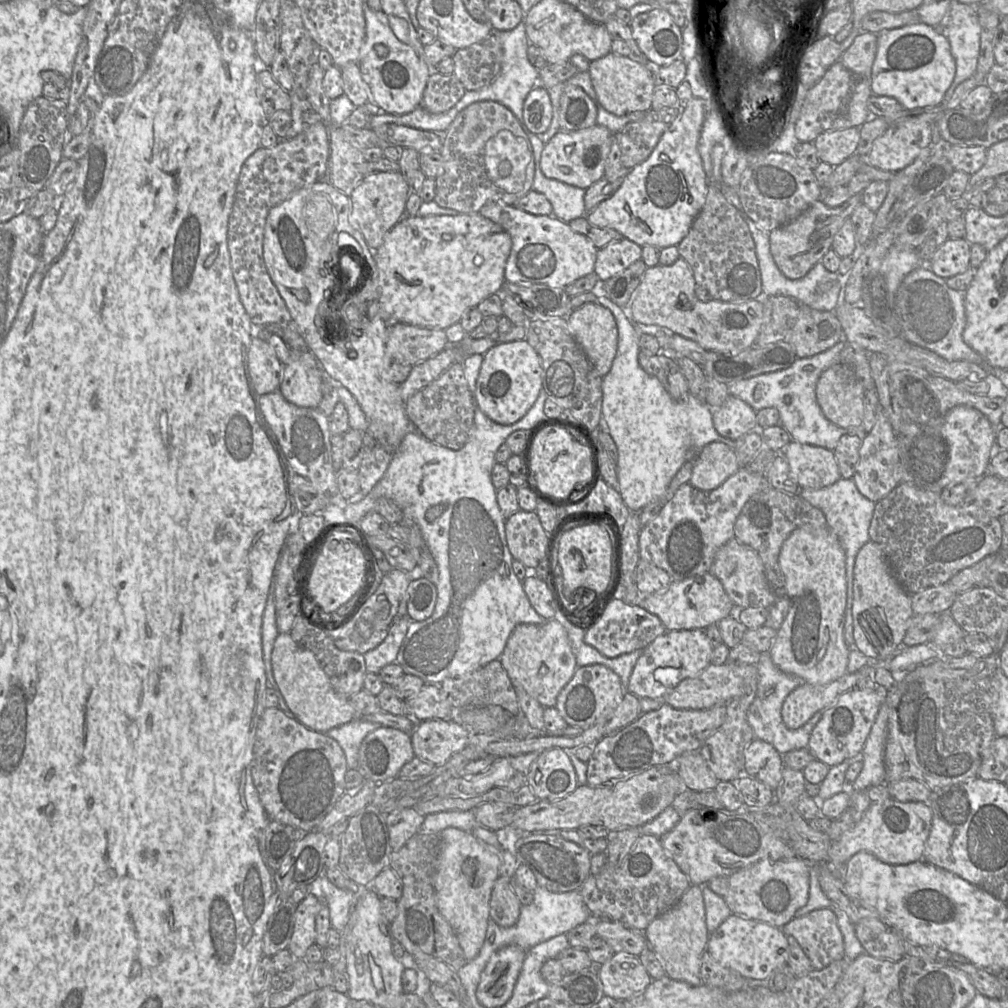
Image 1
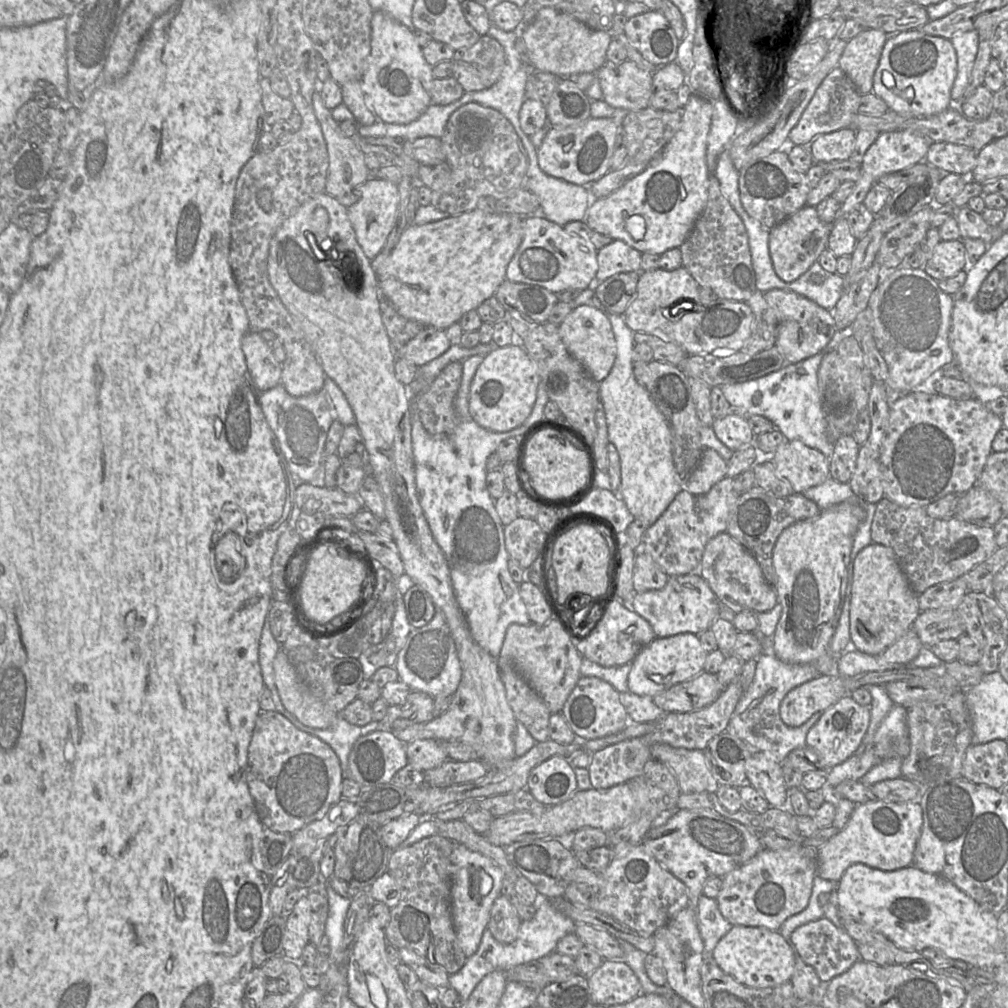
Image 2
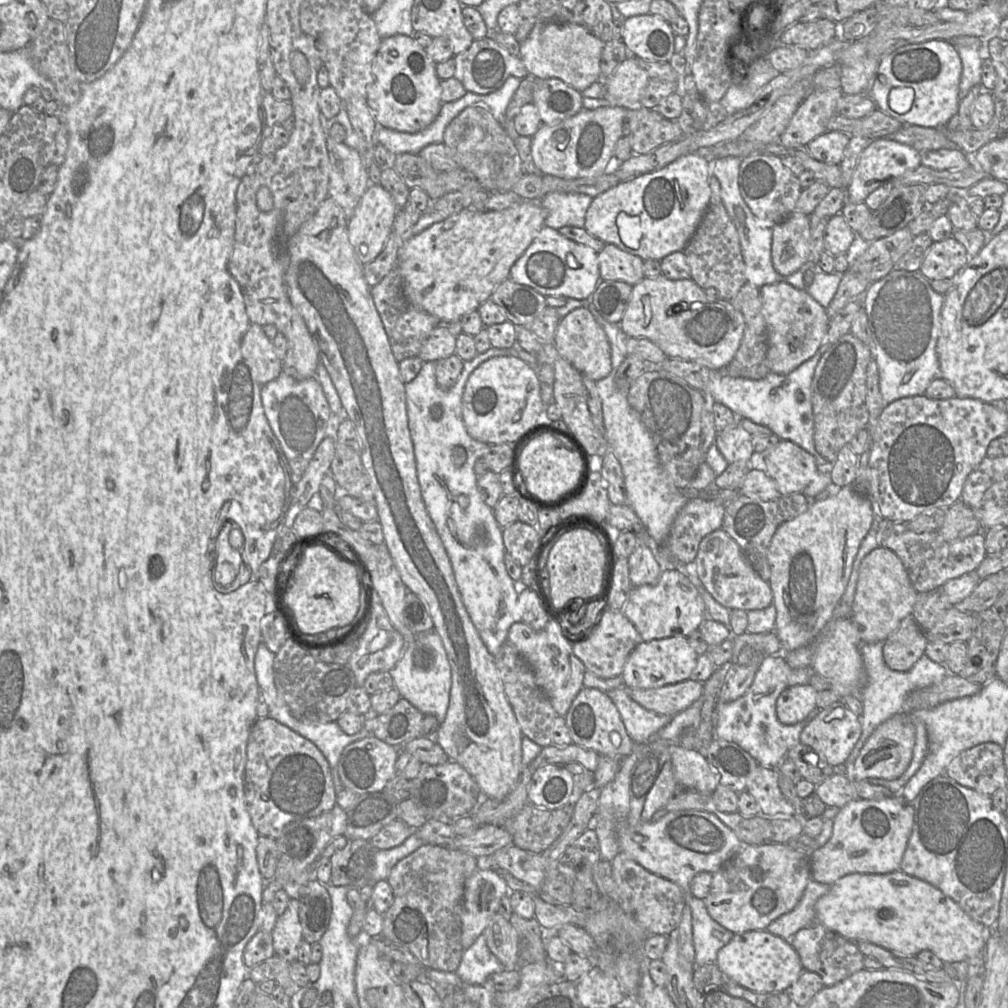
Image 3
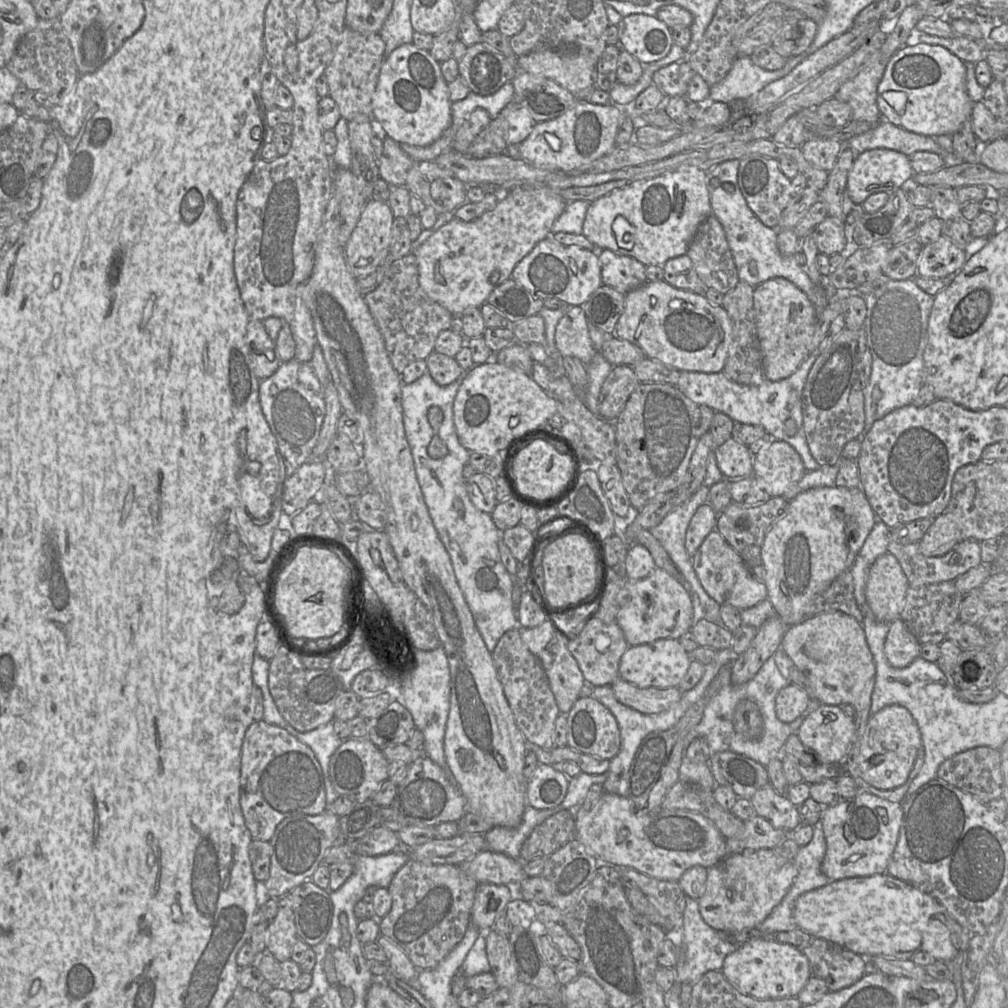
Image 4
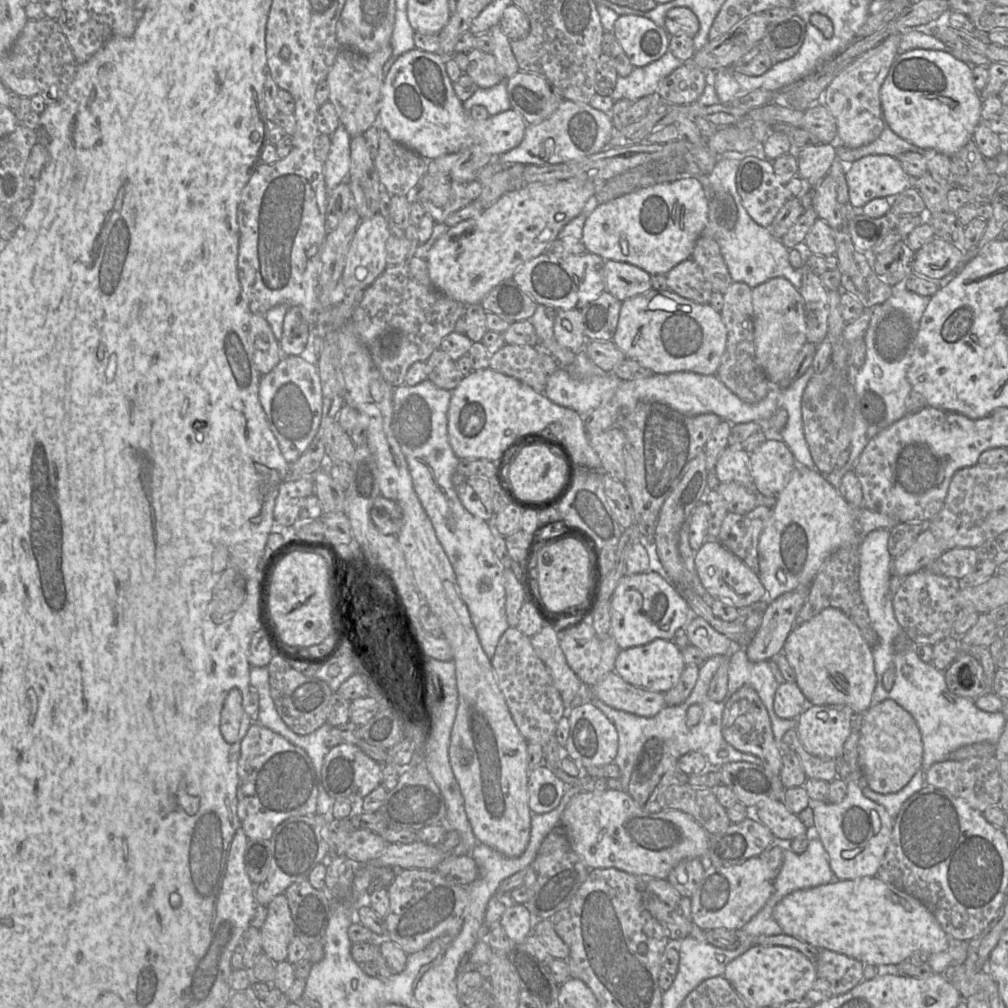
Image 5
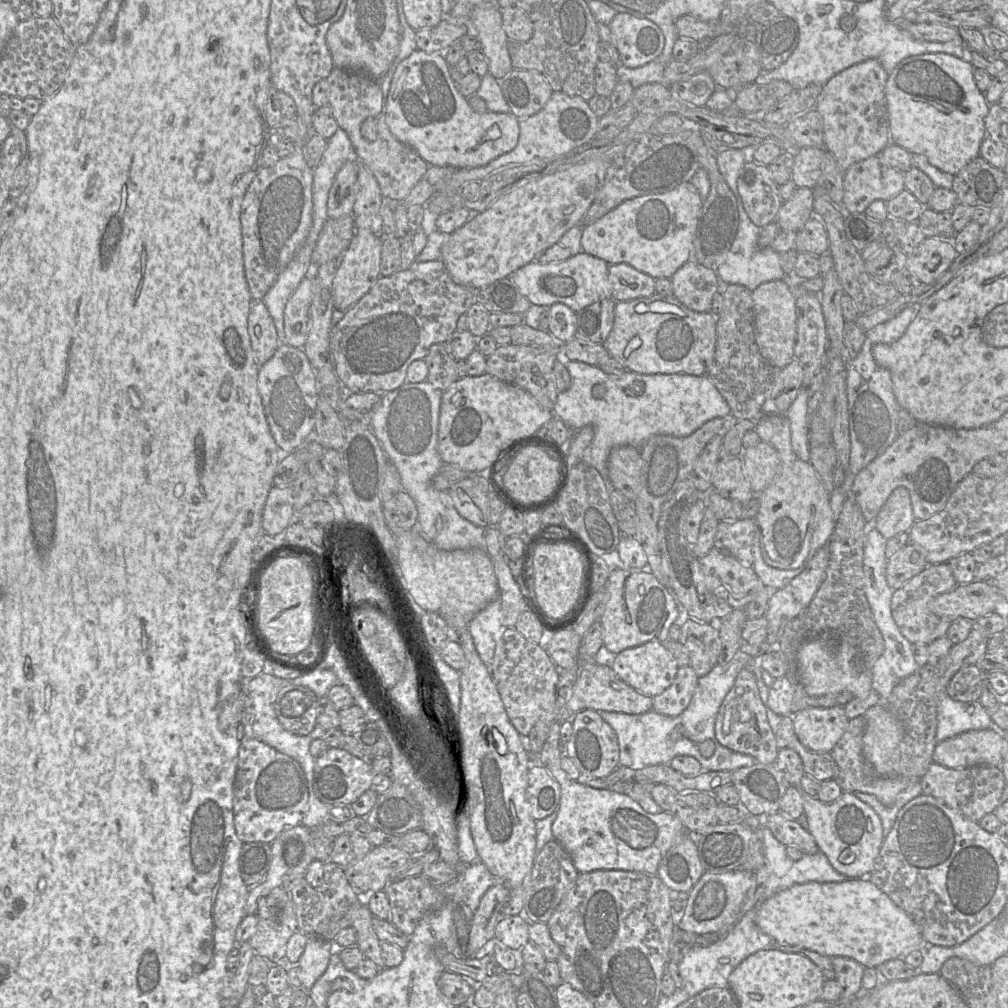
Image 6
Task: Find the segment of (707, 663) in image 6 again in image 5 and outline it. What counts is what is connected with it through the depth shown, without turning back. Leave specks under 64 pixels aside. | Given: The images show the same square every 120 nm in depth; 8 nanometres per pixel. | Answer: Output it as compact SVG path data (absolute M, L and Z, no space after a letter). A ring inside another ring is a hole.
M701 617L691 619L685 626L685 630L691 645L698 647L710 658L715 655L730 655L733 649L733 641L715 630Z

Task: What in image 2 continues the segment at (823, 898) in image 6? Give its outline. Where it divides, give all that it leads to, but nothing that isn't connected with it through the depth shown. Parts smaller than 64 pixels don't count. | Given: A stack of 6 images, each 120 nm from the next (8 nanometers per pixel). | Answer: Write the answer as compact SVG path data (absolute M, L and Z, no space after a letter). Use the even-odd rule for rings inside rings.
M862 863L852 864L839 880L835 898L841 920L865 924L903 950L921 952L925 948L934 948L952 960L963 960L970 966L980 968L995 968L1004 960L1004 940L998 926L998 916L982 908L949 880L913 865L882 871Z

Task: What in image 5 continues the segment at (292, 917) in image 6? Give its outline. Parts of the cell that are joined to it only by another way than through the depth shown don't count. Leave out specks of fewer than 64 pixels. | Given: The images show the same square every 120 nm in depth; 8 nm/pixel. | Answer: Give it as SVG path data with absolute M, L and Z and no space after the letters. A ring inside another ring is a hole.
M277 895L267 906L261 934L261 947L275 964L288 958L288 946L295 937L295 925L286 895Z

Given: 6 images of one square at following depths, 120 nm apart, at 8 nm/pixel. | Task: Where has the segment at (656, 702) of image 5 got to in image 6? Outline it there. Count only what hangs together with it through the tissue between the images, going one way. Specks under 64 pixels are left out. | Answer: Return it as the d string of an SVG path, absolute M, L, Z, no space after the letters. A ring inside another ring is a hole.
M587 661L580 664L576 682L566 700L565 707L567 719L572 719L576 713L586 709L637 715L652 710L653 697L643 695L627 685L611 667Z

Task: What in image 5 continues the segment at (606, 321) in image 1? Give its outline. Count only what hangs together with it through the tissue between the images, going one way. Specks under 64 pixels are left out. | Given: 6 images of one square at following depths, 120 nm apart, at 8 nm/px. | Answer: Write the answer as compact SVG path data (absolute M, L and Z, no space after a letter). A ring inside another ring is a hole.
M579 309L558 310L554 319L554 338L574 353L585 346L582 314Z

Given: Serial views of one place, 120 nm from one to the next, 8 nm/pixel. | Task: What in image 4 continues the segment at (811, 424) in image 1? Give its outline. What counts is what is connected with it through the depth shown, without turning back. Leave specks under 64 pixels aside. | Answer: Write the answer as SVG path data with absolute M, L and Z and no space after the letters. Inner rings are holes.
M818 352L809 354L789 377L779 381L770 381L765 378L758 386L738 384L729 379L723 371L717 373L681 371L675 386L693 402L708 406L715 412L722 412L734 422L762 426L772 439L787 442L800 455L806 472L809 472L819 468L820 465L810 453L803 430L802 392L807 376L819 354ZM792 390L795 390L798 396L793 405L789 403ZM789 418L793 419L797 426L793 436L785 434L783 429L784 422Z

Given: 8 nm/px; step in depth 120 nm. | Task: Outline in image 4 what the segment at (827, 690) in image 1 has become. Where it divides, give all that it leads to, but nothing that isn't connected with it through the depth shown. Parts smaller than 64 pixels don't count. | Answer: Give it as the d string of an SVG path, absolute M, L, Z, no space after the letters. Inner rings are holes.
M789 683L776 696L776 716L782 722L793 722L806 711L809 702L810 697L804 689Z

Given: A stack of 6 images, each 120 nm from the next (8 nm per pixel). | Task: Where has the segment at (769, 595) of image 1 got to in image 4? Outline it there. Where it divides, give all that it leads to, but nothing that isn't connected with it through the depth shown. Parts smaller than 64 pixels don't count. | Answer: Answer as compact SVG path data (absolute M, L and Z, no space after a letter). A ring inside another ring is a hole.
M717 529L712 530L692 557L695 573L708 595L720 605L747 609L768 598L765 583L757 579L744 560Z

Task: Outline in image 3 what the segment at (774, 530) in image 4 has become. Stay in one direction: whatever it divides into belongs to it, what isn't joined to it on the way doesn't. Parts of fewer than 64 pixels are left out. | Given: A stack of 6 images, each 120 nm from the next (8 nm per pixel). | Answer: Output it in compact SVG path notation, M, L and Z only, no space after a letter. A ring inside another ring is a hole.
M848 485L836 488L826 498L811 499L804 513L783 522L777 528L767 551L768 564L771 569L768 582L776 607L775 633L784 652L811 644L835 617L836 608L842 599L851 574L853 561L872 522L872 500L861 494L853 485Z

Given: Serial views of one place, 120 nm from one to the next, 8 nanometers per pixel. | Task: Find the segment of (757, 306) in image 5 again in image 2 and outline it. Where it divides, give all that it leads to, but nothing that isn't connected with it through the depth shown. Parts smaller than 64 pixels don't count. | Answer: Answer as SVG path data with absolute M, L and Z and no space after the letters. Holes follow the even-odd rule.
M772 289L763 294L778 319L775 346L786 364L797 363L819 353L838 331L833 313L804 296L787 289Z

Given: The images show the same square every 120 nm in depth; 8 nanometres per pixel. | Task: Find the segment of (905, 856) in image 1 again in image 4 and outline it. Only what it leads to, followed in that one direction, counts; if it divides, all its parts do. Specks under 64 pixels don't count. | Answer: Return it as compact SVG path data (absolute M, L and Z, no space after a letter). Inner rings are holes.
M863 789L852 799L825 806L820 819L827 843L822 872L831 881L885 873L899 839L902 818L902 803L890 802Z

